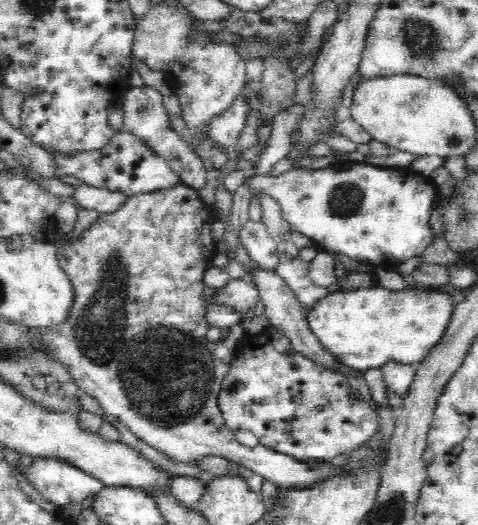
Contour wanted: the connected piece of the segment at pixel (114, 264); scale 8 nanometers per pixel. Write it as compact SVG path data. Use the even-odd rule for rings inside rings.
M184 184L172 190L155 191L151 195L129 196L129 199L115 213L100 215L97 221L90 225L76 242L73 242L70 246L58 249L58 262L71 280L72 289L74 290L74 300L70 307L71 313L69 313L65 324L52 326L49 329L35 329L35 332L40 334L40 337L44 339L44 343L48 343L48 347L51 347L56 359L60 359L60 362L64 363L65 367L68 367L77 387L80 387L80 390L87 397L95 397L107 415L113 415L115 419L124 423L137 439L154 447L177 464L182 463L195 466L198 460L206 456L223 457L239 465L239 467L251 469L251 471L261 475L264 480L273 481L277 487L287 490L307 490L311 486L315 486L317 482L327 482L333 478L352 474L353 468L348 467L349 464L347 464L344 457L320 463L317 469L311 469L305 462L298 461L287 455L275 453L273 450L269 450L261 445L257 445L255 448L241 445L235 437L234 431L229 430L225 426L225 422L222 421L221 410L217 407L217 395L221 391L221 381L225 377L225 373L229 371L229 357L215 357L215 345L217 345L217 342L210 342L205 338L205 333L209 326L206 321L205 304L203 304L203 298L201 298L202 288L204 287L203 272L211 267L210 261L217 254L217 245L211 239L211 225L214 222L209 207L201 201L197 191Z

